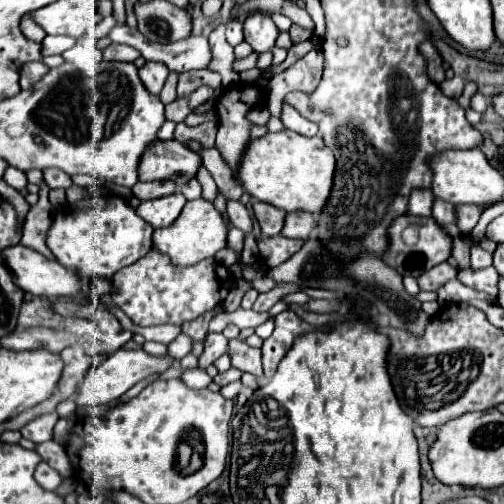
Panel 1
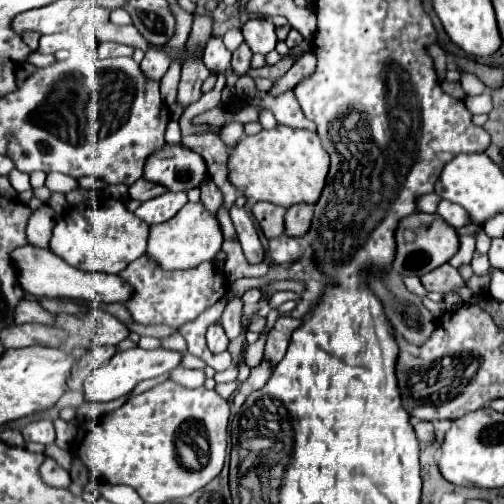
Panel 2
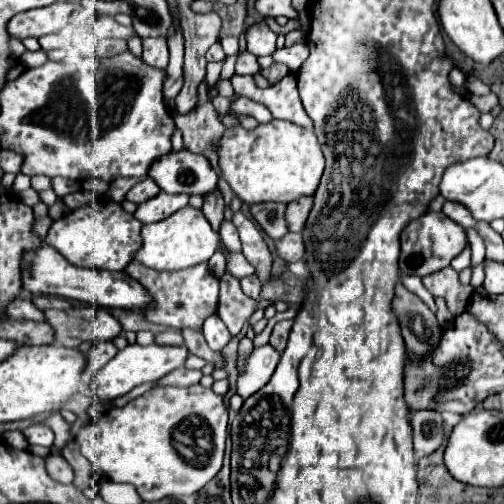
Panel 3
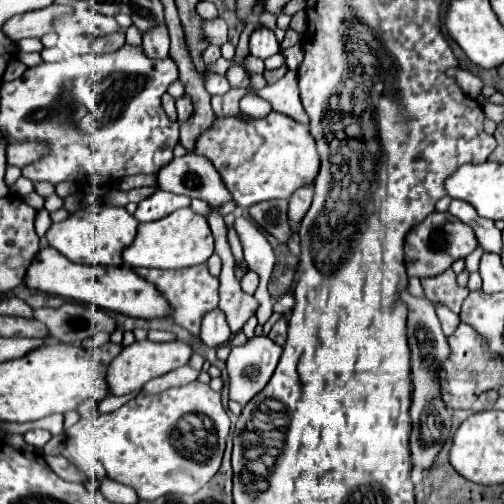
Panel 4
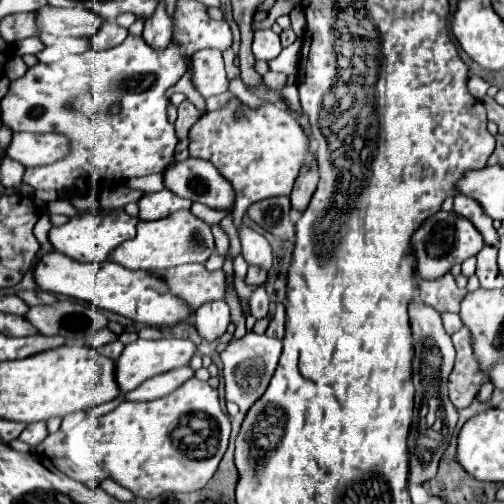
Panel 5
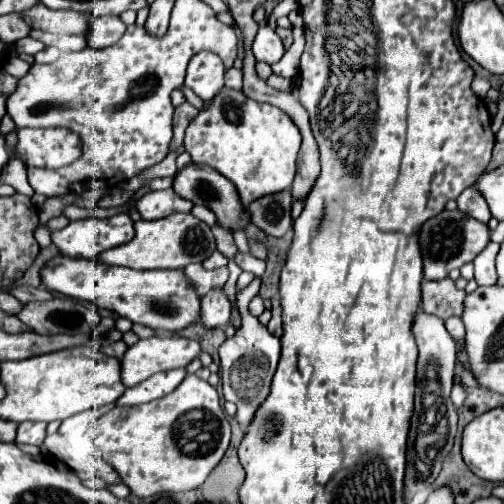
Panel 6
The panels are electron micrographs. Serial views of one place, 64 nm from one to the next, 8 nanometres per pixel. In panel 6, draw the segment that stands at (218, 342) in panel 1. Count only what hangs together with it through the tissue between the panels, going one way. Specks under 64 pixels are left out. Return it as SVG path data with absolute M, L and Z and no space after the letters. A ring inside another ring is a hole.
M212 290L200 302L200 318L198 318L198 322L206 330L224 328L230 322L230 312L232 312L230 302L228 302L224 290Z

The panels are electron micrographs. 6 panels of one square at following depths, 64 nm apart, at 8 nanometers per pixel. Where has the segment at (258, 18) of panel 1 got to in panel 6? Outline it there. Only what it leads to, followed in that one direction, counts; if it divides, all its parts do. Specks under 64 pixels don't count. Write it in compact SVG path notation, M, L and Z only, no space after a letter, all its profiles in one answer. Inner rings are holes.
M260 26L258 34L254 38L252 50L254 50L254 56L258 62L268 62L268 64L278 62L284 54L282 40L278 38L278 34L270 26Z

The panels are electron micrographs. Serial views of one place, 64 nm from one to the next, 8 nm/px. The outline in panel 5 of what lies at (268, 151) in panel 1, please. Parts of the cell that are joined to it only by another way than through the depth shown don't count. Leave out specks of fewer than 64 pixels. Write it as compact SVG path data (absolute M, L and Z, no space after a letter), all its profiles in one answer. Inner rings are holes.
M230 100L224 108L202 116L190 128L188 150L190 156L212 162L232 184L236 192L232 216L237 230L250 204L274 196L290 196L300 168L316 162L310 150L310 138L288 110L276 108L274 104L250 110L240 100Z

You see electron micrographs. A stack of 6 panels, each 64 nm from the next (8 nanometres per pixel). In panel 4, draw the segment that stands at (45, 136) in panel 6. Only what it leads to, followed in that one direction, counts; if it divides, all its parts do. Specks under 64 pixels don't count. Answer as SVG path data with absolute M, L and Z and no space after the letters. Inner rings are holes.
M20 142L20 144L10 144L6 148L6 164L8 166L26 166L34 160L38 160L40 156L46 154L46 146L38 144L38 142Z

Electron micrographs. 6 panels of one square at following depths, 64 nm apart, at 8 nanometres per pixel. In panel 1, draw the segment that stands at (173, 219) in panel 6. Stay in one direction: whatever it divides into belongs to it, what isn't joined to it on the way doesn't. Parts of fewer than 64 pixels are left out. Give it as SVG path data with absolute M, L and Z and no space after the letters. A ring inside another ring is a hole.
M204 198L188 200L176 222L168 228L158 228L154 230L154 248L160 250L162 254L168 254L176 266L192 266L198 264L204 258L212 258L218 250L226 248L228 240L228 224L224 216L214 208L212 202Z

